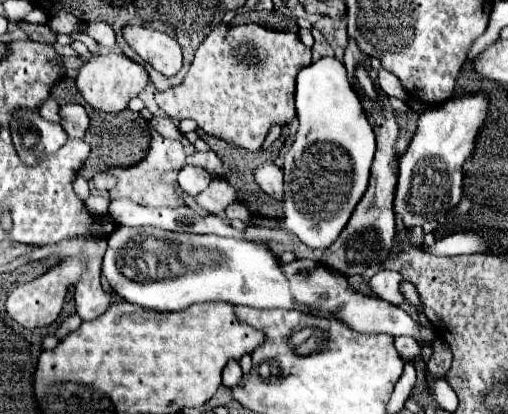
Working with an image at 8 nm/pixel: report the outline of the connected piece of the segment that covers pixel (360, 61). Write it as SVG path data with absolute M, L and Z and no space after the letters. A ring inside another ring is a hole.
M348 39L346 51L344 51L344 65L346 65L348 79L350 79L354 91L364 95L362 105L364 105L368 121L370 121L370 125L372 125L372 129L376 133L376 155L374 155L372 173L370 173L370 185L366 189L366 195L360 199L358 207L354 209L354 215L350 217L348 225L340 233L338 241L330 249L324 251L324 255L320 257L320 263L326 265L328 269L332 267L334 271L338 271L338 273L342 273L346 277L352 277L352 275L362 275L370 265L382 263L382 259L388 257L388 253L390 253L390 249L394 245L396 227L394 227L392 201L394 201L394 191L396 191L396 181L398 181L398 173L394 171L394 163L396 163L394 161L396 159L394 143L398 139L398 123L396 123L396 117L394 117L394 113L390 109L386 93L378 87L376 71L372 71L370 57L360 51L360 47L358 47L358 43L354 43L354 39ZM360 71L366 71L366 75L370 77L370 81L374 85L372 91L368 87L362 87L362 83L358 83L358 73Z

